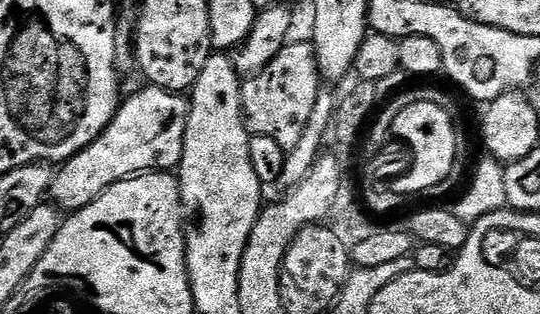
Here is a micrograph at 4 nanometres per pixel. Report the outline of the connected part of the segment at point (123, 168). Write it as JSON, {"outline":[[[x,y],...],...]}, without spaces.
{"outline":[[[143,85],[128,99],[126,96],[107,128],[73,158],[63,160],[55,171],[49,195],[52,200],[56,199],[54,202],[58,210],[63,213],[77,212],[105,193],[105,189],[133,175],[174,172],[181,161],[190,108],[186,94],[150,85]]]}

